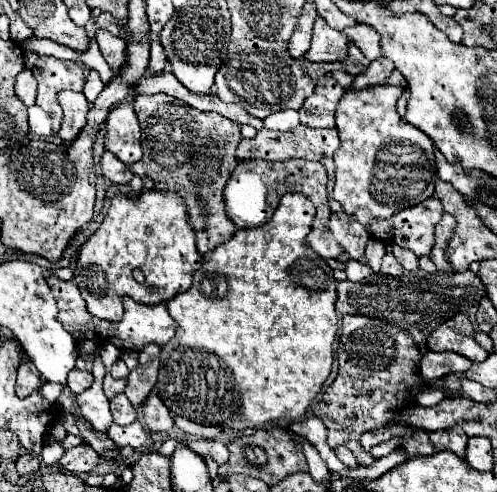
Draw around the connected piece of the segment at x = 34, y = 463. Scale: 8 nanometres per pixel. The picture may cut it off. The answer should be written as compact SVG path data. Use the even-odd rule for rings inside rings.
M23 454L17 458L17 472L19 474L33 474L39 468L39 460L35 460L31 454Z

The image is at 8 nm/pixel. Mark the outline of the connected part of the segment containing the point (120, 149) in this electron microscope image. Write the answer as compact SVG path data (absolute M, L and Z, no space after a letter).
M123 102L109 112L105 120L105 148L127 166L141 160L141 128L133 104Z

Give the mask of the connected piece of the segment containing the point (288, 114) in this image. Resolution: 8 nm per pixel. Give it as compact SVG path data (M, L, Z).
M285 108L285 110L279 110L279 112L273 112L273 114L265 116L263 124L269 130L281 130L281 132L291 130L299 124L299 112L293 110L293 108Z

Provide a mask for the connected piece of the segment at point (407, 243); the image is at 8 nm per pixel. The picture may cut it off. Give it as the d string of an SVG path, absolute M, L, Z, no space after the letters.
M431 196L415 208L397 212L391 220L377 220L369 226L369 232L385 244L397 244L417 256L429 256L435 246L435 224L443 218L443 214L445 210L441 200Z

